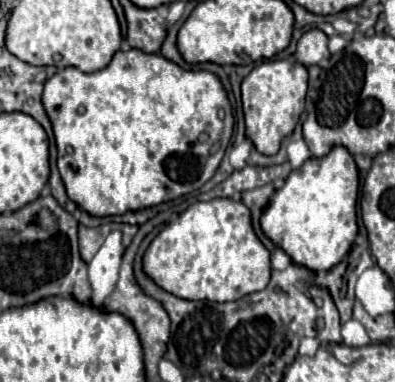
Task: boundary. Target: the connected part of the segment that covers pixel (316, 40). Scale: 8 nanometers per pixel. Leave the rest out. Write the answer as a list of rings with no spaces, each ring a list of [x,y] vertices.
[[[313,28],[313,30],[307,30],[301,40],[297,42],[297,52],[295,52],[295,58],[299,64],[303,66],[313,66],[313,64],[319,64],[321,60],[329,58],[329,50],[327,50],[327,36]]]

